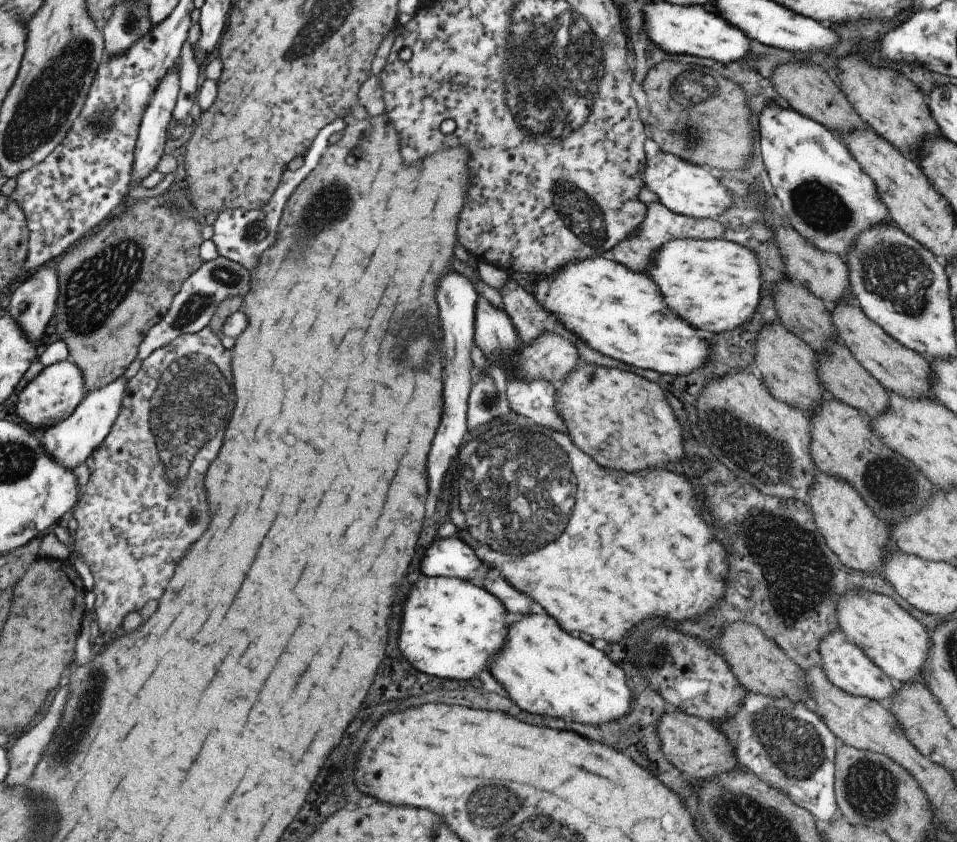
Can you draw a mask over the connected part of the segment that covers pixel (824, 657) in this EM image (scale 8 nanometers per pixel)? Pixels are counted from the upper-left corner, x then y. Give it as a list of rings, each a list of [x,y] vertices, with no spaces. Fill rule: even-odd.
[[[840,630],[824,634],[818,642],[818,653],[822,662],[822,672],[826,679],[846,693],[886,702],[892,699],[896,684],[865,653],[854,644],[846,642]]]

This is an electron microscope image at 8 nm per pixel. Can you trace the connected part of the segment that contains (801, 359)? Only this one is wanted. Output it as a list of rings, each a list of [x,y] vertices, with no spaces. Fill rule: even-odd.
[[[780,322],[761,326],[754,338],[755,368],[773,398],[789,403],[803,414],[812,414],[826,394],[816,375],[817,354]]]

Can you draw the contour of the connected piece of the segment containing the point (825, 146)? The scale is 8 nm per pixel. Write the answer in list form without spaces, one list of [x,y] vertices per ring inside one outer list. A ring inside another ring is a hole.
[[[769,103],[757,118],[759,123],[759,154],[768,174],[774,195],[781,202],[783,214],[800,237],[819,250],[841,256],[854,243],[854,238],[870,226],[882,225],[887,220],[885,206],[879,202],[873,182],[851,158],[840,138],[822,124],[796,113],[791,107],[782,108]]]

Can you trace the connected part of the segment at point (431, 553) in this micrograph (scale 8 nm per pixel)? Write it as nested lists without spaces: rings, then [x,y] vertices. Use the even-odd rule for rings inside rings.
[[[437,536],[426,545],[419,570],[428,577],[455,577],[461,580],[479,580],[489,566],[482,563],[458,537],[441,538]]]

